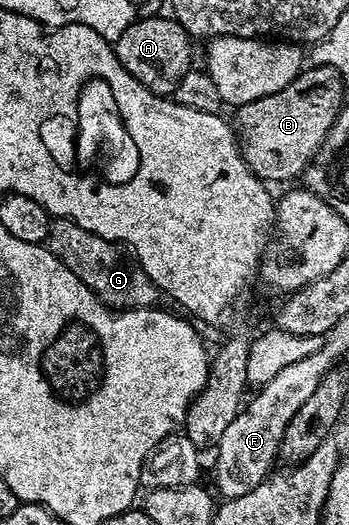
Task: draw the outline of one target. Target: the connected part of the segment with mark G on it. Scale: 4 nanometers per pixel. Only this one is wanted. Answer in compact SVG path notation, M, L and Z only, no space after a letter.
M55 219L45 246L110 310L132 311L138 307L154 307L157 303L155 298L160 298L159 288L128 248L89 233L73 221Z

